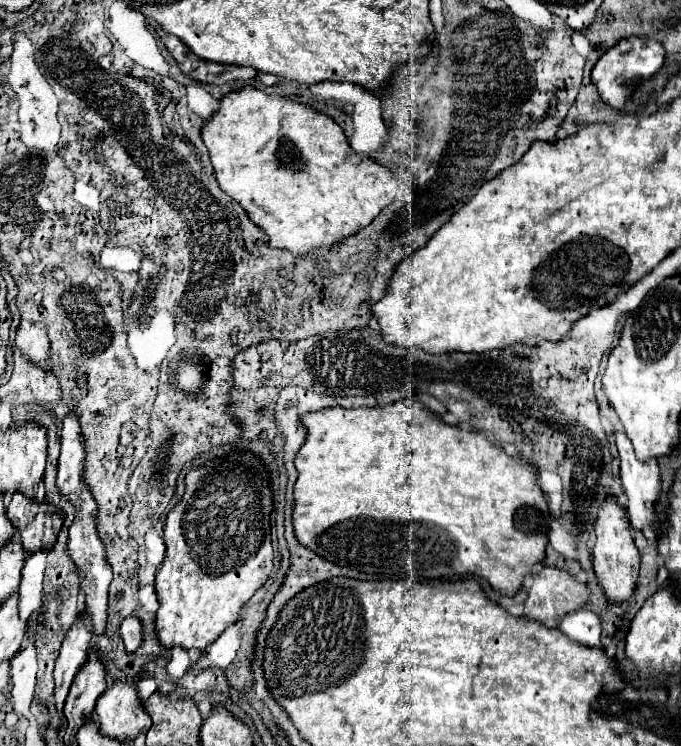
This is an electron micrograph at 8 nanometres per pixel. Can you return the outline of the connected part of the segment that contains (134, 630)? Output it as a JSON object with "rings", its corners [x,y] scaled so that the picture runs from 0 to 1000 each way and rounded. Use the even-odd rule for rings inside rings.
{"rings":[[[184,828],[178,834],[178,842],[175,842],[175,850],[178,850],[178,858],[184,863],[184,874],[192,877],[201,871],[201,866],[207,863],[207,834],[204,828]]]}

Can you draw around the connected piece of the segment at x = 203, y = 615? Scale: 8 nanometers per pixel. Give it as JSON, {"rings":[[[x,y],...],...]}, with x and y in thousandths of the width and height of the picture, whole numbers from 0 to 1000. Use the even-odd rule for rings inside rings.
{"rings":[[[342,606],[342,609],[336,609],[336,611],[325,614],[325,617],[310,617],[301,625],[278,633],[272,646],[275,646],[275,657],[269,662],[269,670],[245,689],[245,697],[242,697],[242,732],[245,732],[245,740],[242,740],[239,759],[231,767],[231,775],[228,775],[228,794],[231,794],[231,802],[233,802],[233,815],[228,820],[228,850],[231,850],[233,866],[239,866],[239,869],[263,866],[269,871],[283,871],[286,869],[286,871],[301,874],[301,869],[307,863],[313,863],[339,836],[345,836],[351,815],[389,783],[392,772],[398,769],[398,761],[401,761],[401,735],[398,735],[398,716],[395,716],[398,713],[398,705],[395,705],[398,670],[392,670],[392,662],[398,657],[395,657],[392,630],[366,606]]]}

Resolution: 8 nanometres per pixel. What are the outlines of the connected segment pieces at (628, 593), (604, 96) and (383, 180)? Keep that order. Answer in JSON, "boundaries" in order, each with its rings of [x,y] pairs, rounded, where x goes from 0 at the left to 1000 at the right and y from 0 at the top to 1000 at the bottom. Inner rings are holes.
{"boundaries":[[[[894,665],[883,676],[880,692],[874,700],[874,718],[877,718],[877,727],[871,737],[871,761],[874,761],[877,780],[894,810],[915,810],[927,804],[932,794],[932,783],[938,772],[938,740],[927,721],[927,705],[918,694],[918,686],[906,676],[906,668]]],[[[924,48],[924,51],[912,54],[912,56],[906,56],[897,67],[891,67],[880,78],[880,83],[871,91],[868,107],[871,107],[871,115],[877,118],[883,134],[891,137],[897,145],[912,147],[924,137],[924,131],[927,131],[930,121],[932,121],[932,113],[938,107],[950,107],[962,97],[968,97],[974,83],[977,83],[977,67],[974,67],[974,62],[968,56],[953,54],[953,51]]],[[[360,115],[354,121],[330,126],[322,134],[322,147],[316,153],[310,153],[307,161],[298,164],[295,185],[298,185],[298,190],[301,190],[301,196],[307,201],[307,212],[310,212],[310,220],[313,220],[313,228],[316,228],[316,239],[322,244],[322,252],[327,257],[333,257],[342,268],[348,268],[360,279],[366,292],[392,311],[395,327],[401,332],[421,332],[430,340],[448,340],[448,338],[457,338],[463,332],[486,332],[492,324],[504,322],[507,316],[521,314],[524,308],[539,303],[571,271],[577,271],[577,265],[583,260],[583,252],[586,252],[586,241],[565,223],[554,220],[548,212],[524,209],[524,204],[518,204],[518,198],[515,198],[515,214],[507,214],[507,206],[512,204],[512,193],[510,193],[510,185],[504,180],[504,172],[486,155],[477,155],[477,153],[460,147],[457,142],[430,137],[424,131],[389,126],[389,123],[383,123],[383,121],[372,118],[372,115]]]]}

